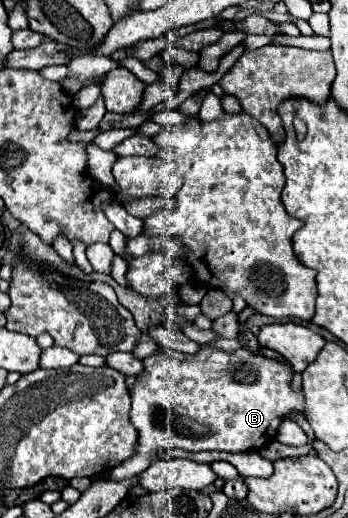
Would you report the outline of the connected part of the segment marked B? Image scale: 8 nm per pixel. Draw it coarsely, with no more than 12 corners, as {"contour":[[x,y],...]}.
{"contour":[[161,350],[131,388],[135,456],[249,452],[305,416],[293,368]]}

